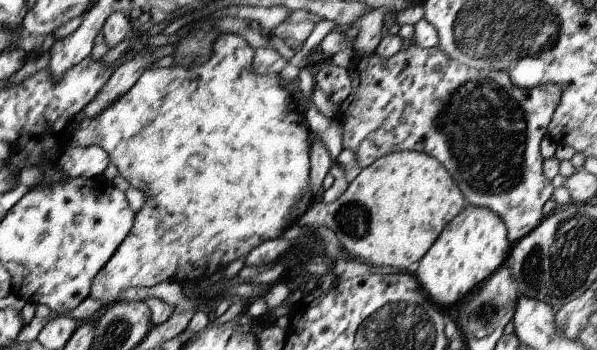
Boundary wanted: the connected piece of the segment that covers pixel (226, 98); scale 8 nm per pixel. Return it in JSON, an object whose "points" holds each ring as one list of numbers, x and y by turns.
{"points":[[235,33,221,35,214,44,212,57,198,67,182,67,173,65,147,69,139,80,122,97,100,112,87,128,75,130,71,145,75,147,88,147,99,145,110,155,110,163,114,164,119,174,129,182,131,187,141,190,145,195,145,202,142,209,134,218,134,226,126,240,119,245,117,252,107,262,105,268,94,278,94,288,91,289,91,296,97,300,103,300,104,308,107,308,129,288,151,288,163,280,170,280,179,283,181,286,188,285,191,276,205,276,211,272,217,272,225,254,227,264,235,262,241,256,247,256,249,250,257,248,261,242,270,239,278,239,287,226,297,224,311,204,313,204,312,186,309,186,309,128,305,120,305,111,299,112,301,106,297,106,295,98,287,92,287,88,279,86,279,75,275,73,261,75,253,68,254,48]]}

